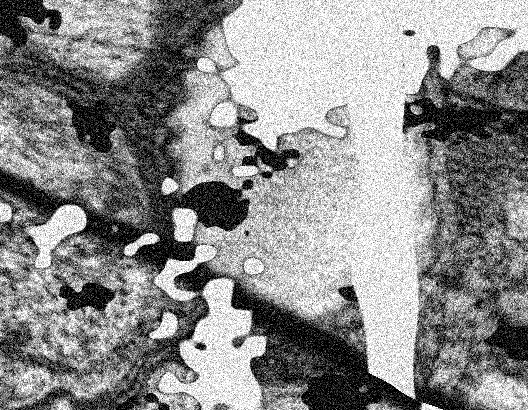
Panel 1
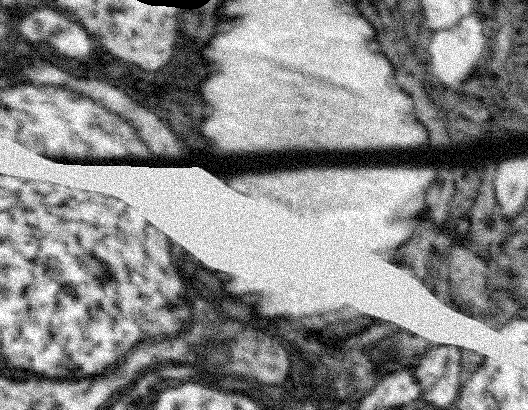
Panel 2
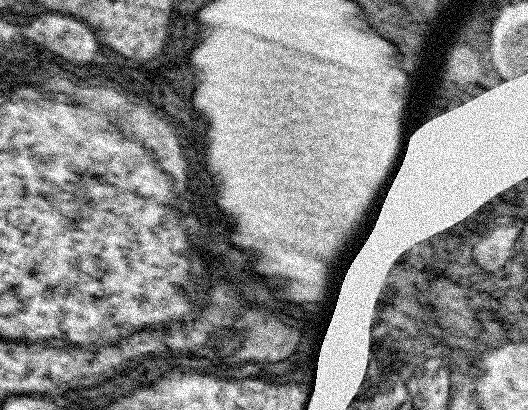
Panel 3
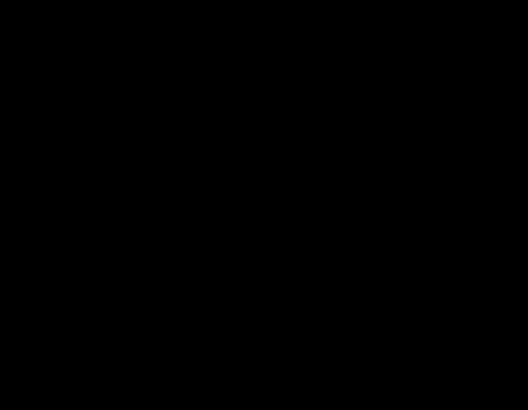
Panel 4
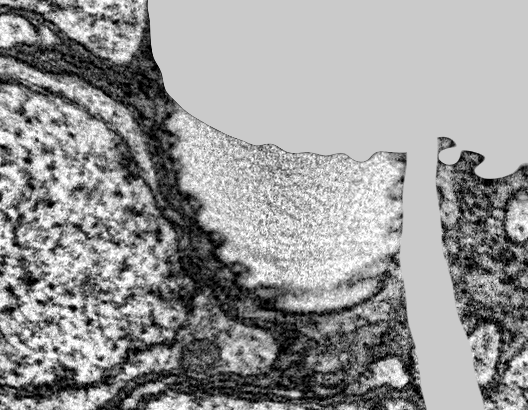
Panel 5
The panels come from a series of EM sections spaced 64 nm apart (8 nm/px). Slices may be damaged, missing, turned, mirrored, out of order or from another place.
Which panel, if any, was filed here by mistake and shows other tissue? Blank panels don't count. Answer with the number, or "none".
none

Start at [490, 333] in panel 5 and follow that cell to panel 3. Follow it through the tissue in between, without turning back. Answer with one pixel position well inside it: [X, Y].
[431, 389]

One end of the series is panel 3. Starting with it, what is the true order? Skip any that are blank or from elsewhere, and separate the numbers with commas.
3, 2, 5, 1

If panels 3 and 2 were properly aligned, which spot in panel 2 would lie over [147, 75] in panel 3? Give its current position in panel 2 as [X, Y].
[153, 90]

